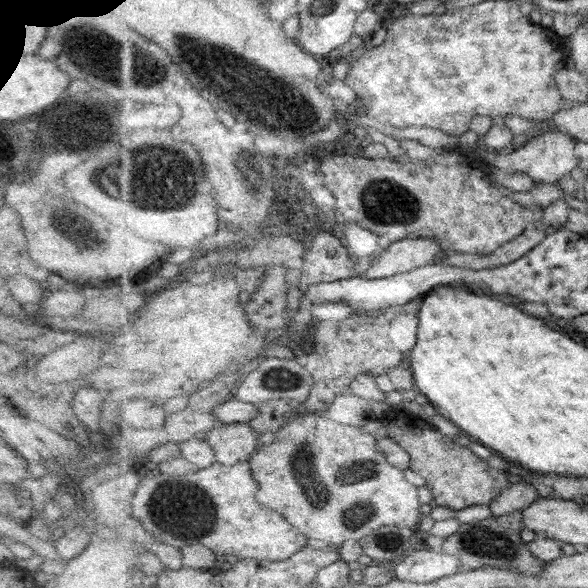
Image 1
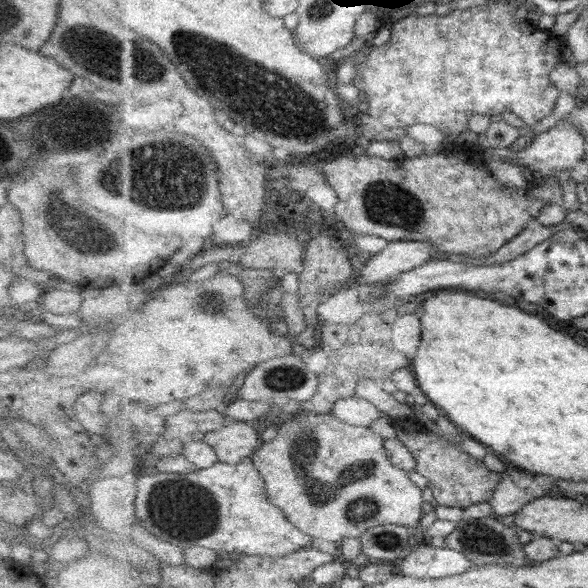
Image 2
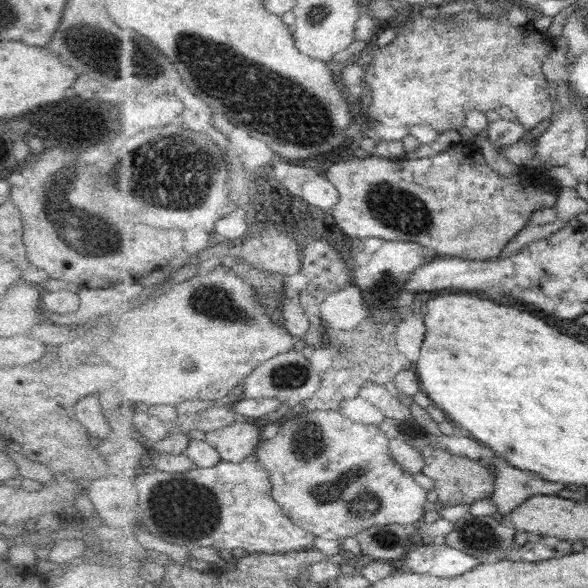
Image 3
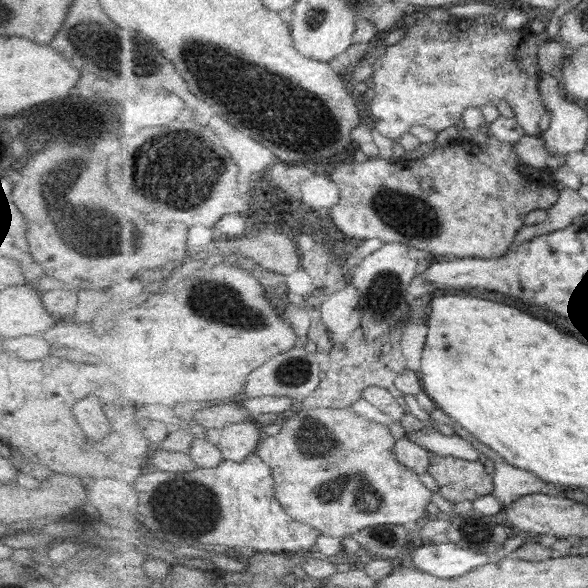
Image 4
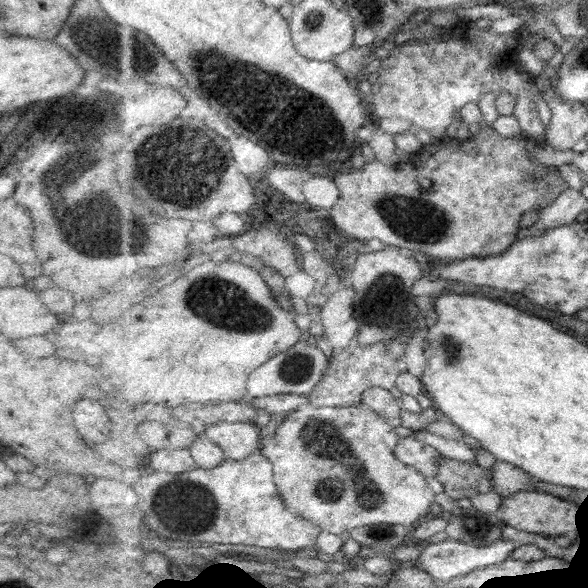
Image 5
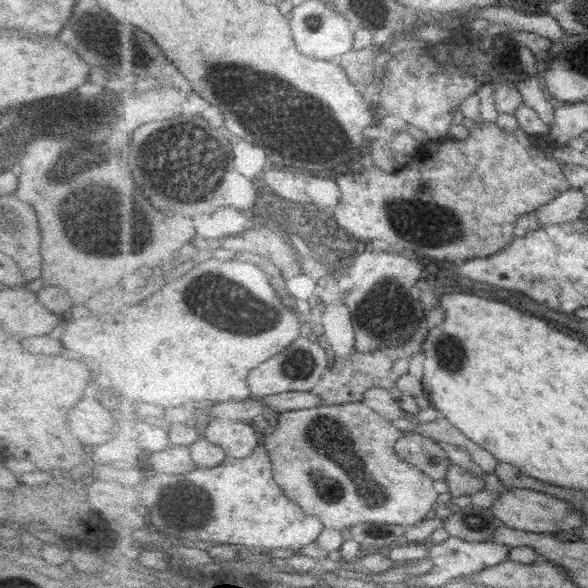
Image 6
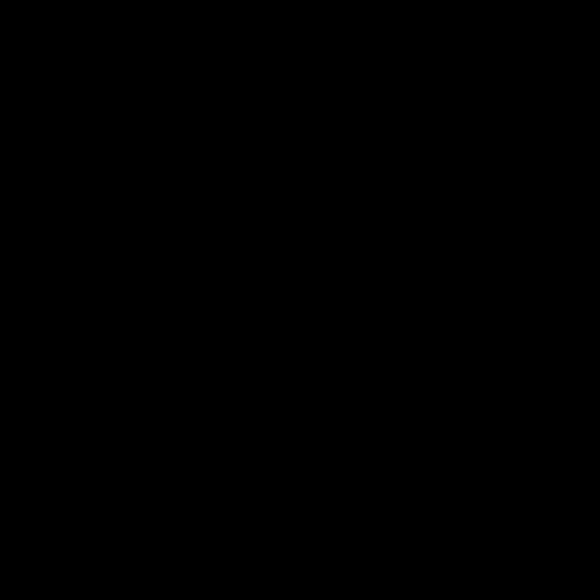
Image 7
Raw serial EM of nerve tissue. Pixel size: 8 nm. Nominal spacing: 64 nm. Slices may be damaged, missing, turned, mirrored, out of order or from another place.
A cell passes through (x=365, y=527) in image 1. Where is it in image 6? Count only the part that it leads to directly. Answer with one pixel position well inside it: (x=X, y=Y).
(x=341, y=463)

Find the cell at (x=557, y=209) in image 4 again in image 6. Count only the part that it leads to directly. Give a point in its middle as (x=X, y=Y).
(x=570, y=206)

